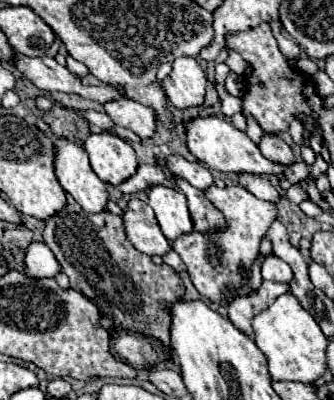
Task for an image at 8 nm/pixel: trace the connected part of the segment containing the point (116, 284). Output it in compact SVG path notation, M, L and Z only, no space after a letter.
M67 196L67 206L45 224L43 242L51 248L63 272L69 276L71 288L89 298L99 308L101 316L113 318L111 330L145 334L171 350L171 306L183 300L185 294L181 276L171 266L157 266L147 254L139 252L127 240L123 218L109 210L87 214L71 196Z

